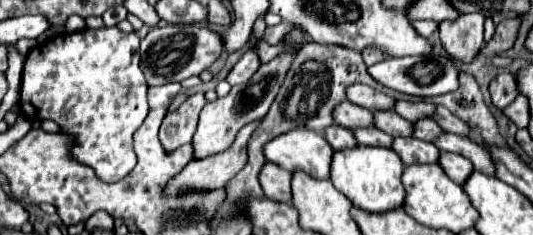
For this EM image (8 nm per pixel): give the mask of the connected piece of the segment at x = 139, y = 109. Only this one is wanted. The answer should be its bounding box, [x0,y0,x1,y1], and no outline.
[21,28,149,182]

